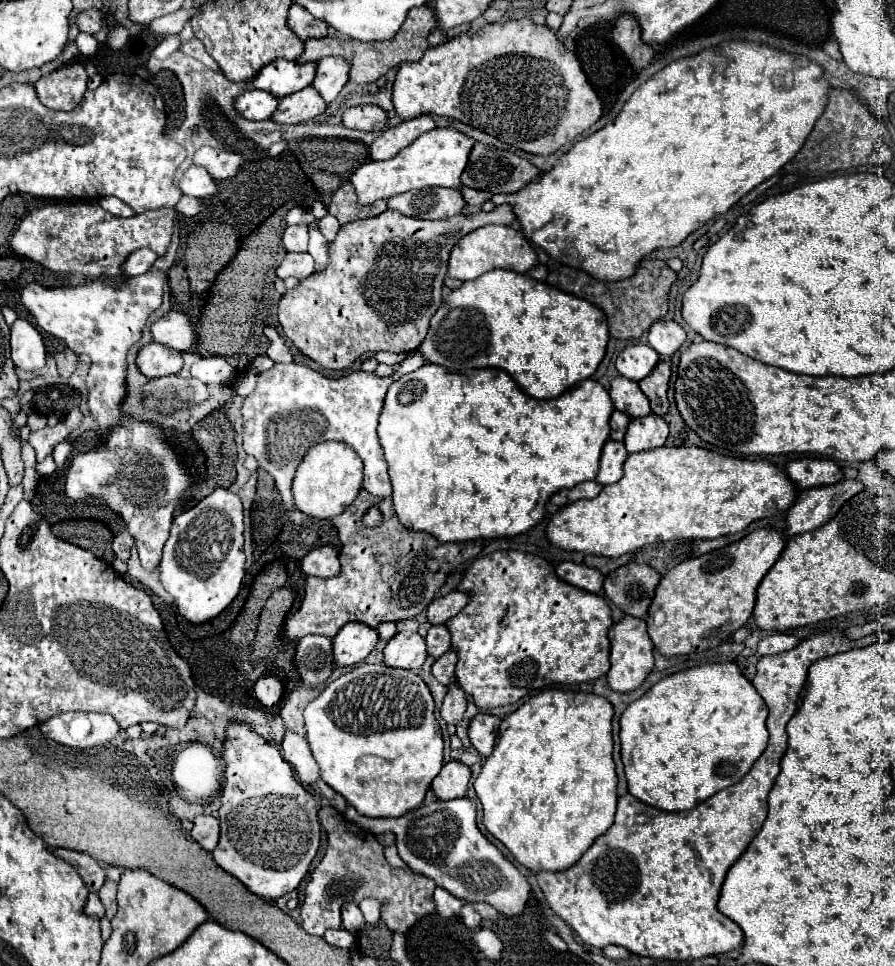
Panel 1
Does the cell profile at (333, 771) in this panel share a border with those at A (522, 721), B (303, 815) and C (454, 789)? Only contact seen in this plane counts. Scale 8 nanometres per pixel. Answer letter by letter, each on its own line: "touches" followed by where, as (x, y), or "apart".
A: apart
B: apart
C: touches (436, 775)

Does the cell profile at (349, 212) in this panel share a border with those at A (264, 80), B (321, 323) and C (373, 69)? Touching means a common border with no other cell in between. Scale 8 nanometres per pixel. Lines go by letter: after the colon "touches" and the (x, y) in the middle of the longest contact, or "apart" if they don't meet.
A: apart
B: touches (364, 217)
C: apart

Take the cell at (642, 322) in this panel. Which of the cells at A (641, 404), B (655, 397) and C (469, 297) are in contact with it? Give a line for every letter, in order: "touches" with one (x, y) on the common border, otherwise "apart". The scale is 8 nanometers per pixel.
A: apart
B: apart
C: touches (583, 299)

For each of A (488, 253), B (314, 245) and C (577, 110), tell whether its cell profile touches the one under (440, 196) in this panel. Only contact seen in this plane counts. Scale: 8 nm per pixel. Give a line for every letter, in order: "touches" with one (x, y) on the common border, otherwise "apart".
A: apart
B: apart
C: apart

